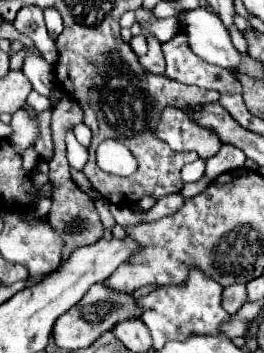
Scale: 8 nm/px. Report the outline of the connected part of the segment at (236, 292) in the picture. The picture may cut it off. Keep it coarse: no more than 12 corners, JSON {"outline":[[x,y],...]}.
{"outline":[[243,284],[223,290],[221,306],[235,314],[247,300]]}

